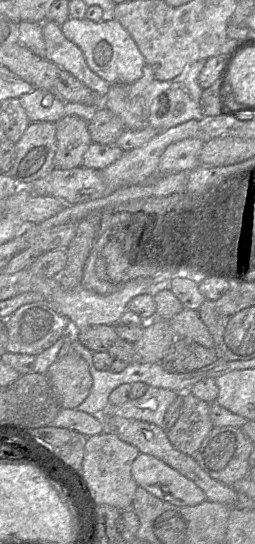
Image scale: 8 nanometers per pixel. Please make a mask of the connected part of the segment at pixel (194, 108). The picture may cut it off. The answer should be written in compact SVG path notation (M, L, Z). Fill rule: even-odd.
M202 59L192 63L177 77L168 81L154 79L149 86L149 107L151 116L149 126L155 130L162 131L174 126L183 124L189 120L202 119L204 115L201 110L200 99L203 89L198 82L199 74L207 59ZM169 101L168 111L165 114L159 113L160 105Z

